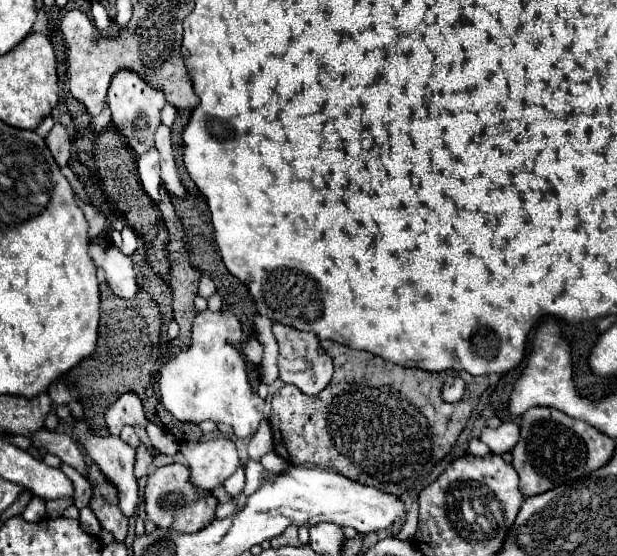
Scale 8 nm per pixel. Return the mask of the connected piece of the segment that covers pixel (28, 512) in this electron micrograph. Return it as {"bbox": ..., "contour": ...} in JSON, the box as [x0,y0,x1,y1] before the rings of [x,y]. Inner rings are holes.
{"bbox":[23,497,45,523],"contour":[[[33,497],[31,503],[27,505],[27,509],[23,511],[23,519],[33,521],[33,523],[45,519],[45,501],[39,499],[39,497]]]}

